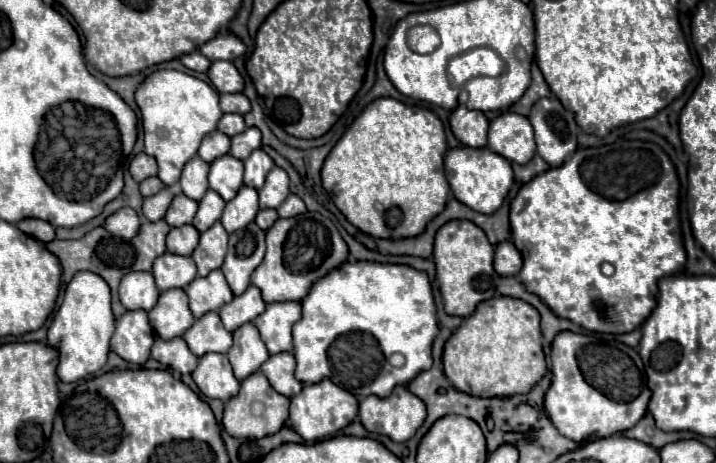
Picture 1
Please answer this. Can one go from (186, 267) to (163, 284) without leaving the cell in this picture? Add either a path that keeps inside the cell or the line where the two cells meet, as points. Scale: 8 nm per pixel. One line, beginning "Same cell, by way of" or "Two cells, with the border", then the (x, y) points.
Same cell, by way of (177, 282)

